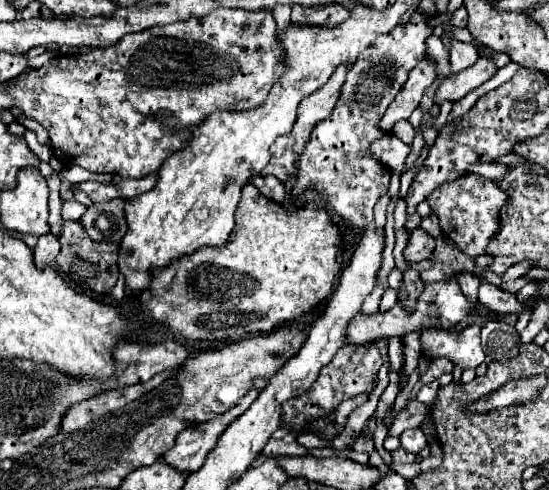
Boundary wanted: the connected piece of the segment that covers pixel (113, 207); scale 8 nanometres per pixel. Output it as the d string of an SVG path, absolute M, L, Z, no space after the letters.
M114 198L104 204L92 204L82 216L82 224L88 236L96 242L102 240L120 242L126 234L124 206L126 206L124 198Z

